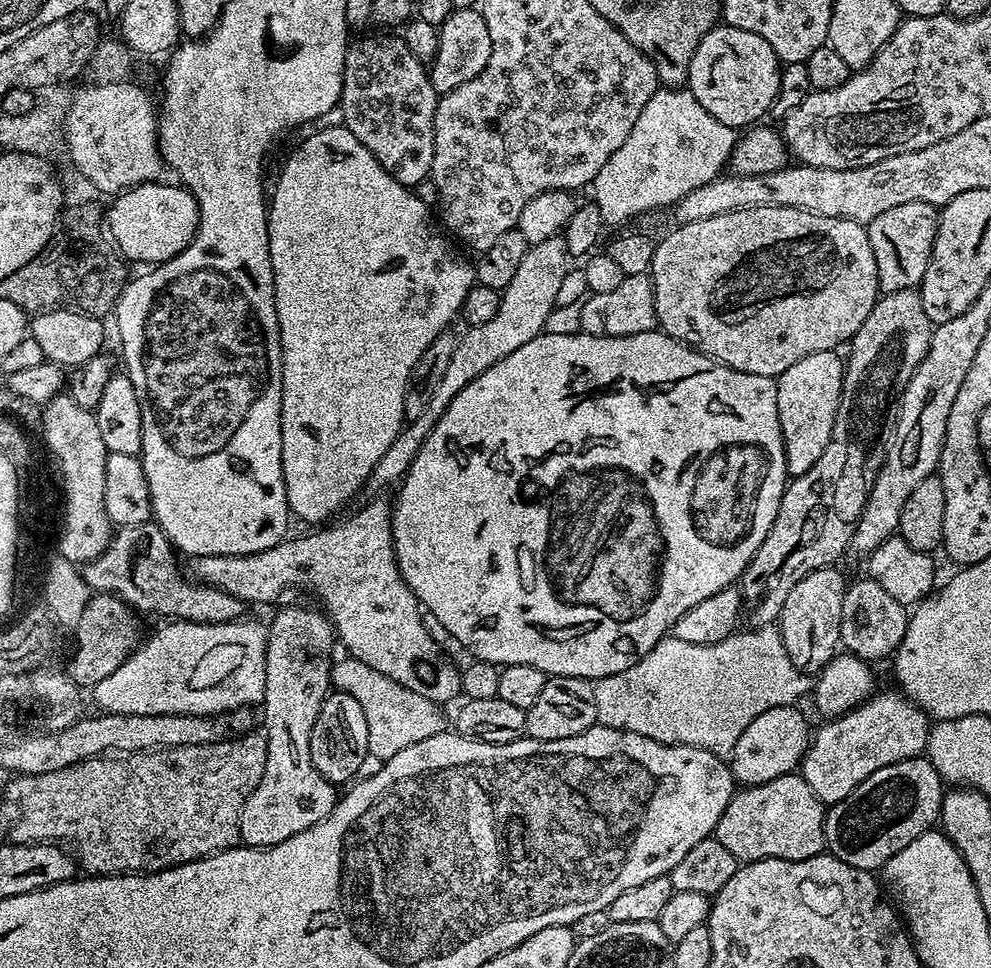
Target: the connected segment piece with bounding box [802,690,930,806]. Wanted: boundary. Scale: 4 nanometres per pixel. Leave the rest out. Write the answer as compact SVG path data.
M899 691L879 692L846 714L824 722L817 732L815 729L804 751L803 778L825 806L842 802L842 798L866 782L874 770L894 766L894 762L909 760L927 749L929 716Z

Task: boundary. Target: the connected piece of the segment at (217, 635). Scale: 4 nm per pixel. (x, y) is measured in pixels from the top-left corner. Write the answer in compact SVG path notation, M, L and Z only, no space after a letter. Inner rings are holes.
M245 618L237 619L235 622L227 622L222 624L194 624L190 620L173 619L165 628L160 628L152 637L145 639L143 643L137 647L135 652L130 653L124 659L122 664L118 666L112 674L106 674L106 678L102 678L91 689L92 696L96 699L96 704L101 713L120 712L123 716L165 716L166 714L182 714L183 716L215 716L230 712L234 708L247 708L256 706L263 701L264 691L266 690L266 646L267 639L263 635L256 633L256 628L250 621Z

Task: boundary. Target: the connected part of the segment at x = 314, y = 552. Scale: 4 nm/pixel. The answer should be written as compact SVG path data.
M376 498L361 512L353 514L349 520L336 524L333 528L321 527L312 530L309 536L300 536L297 540L285 538L274 547L250 552L240 556L198 556L189 564L195 581L222 588L239 597L240 600L268 604L276 600L287 588L305 588L313 592L320 601L319 607L332 622L335 635L348 647L349 657L364 661L370 668L389 676L394 682L409 687L417 694L432 699L436 704L448 706L455 696L461 695L461 669L444 664L440 668L440 684L436 684L436 659L440 652L436 649L436 640L428 633L424 620L420 617L422 605L410 586L402 578L396 565L396 550L392 547L392 508L384 498Z

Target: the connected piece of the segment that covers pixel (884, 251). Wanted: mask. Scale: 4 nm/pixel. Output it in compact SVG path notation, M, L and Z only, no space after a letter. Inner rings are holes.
M902 202L902 206L885 210L866 225L870 250L874 250L874 266L878 266L881 293L919 286L930 262L939 221L937 205L930 202Z

